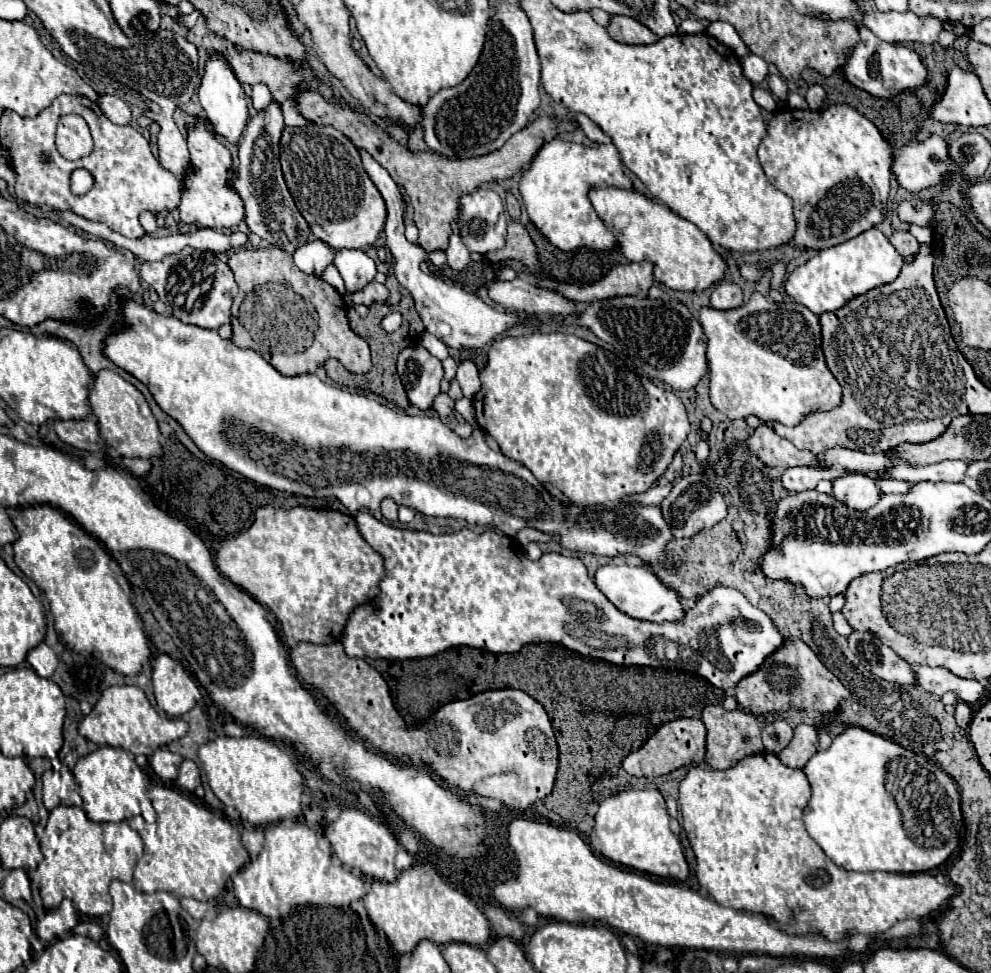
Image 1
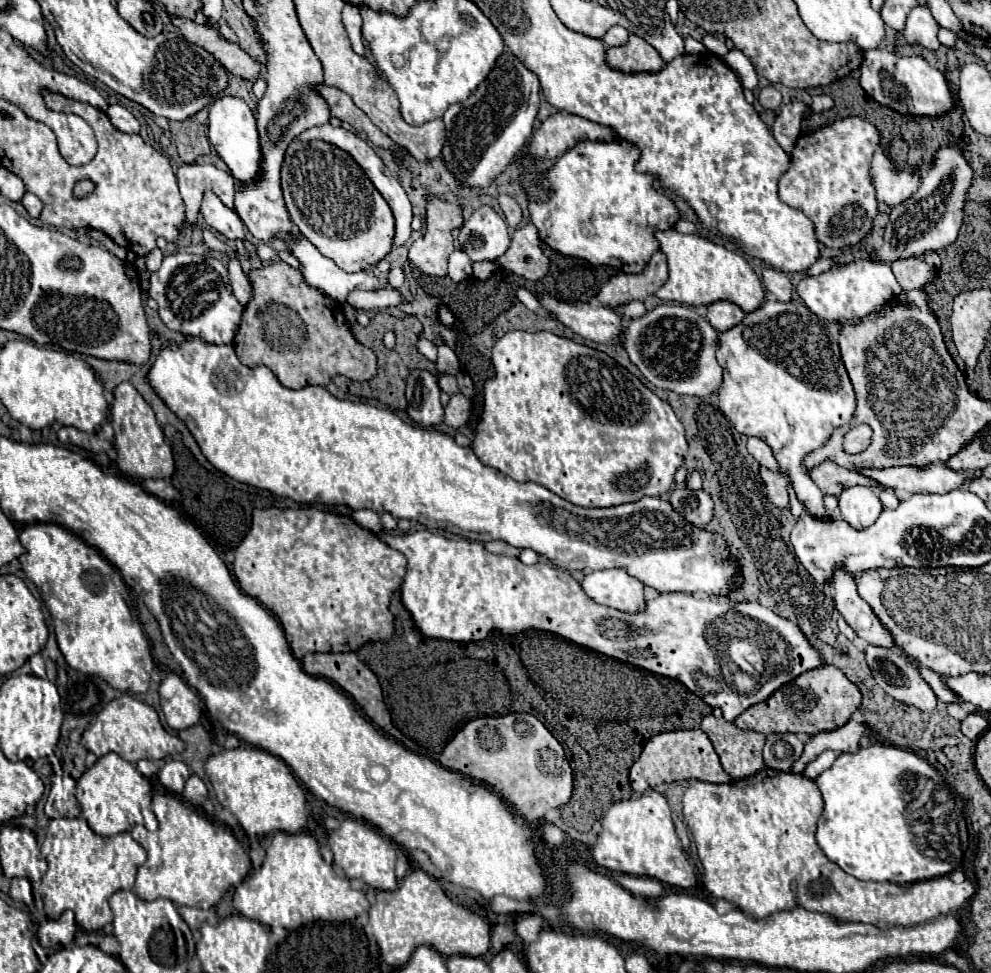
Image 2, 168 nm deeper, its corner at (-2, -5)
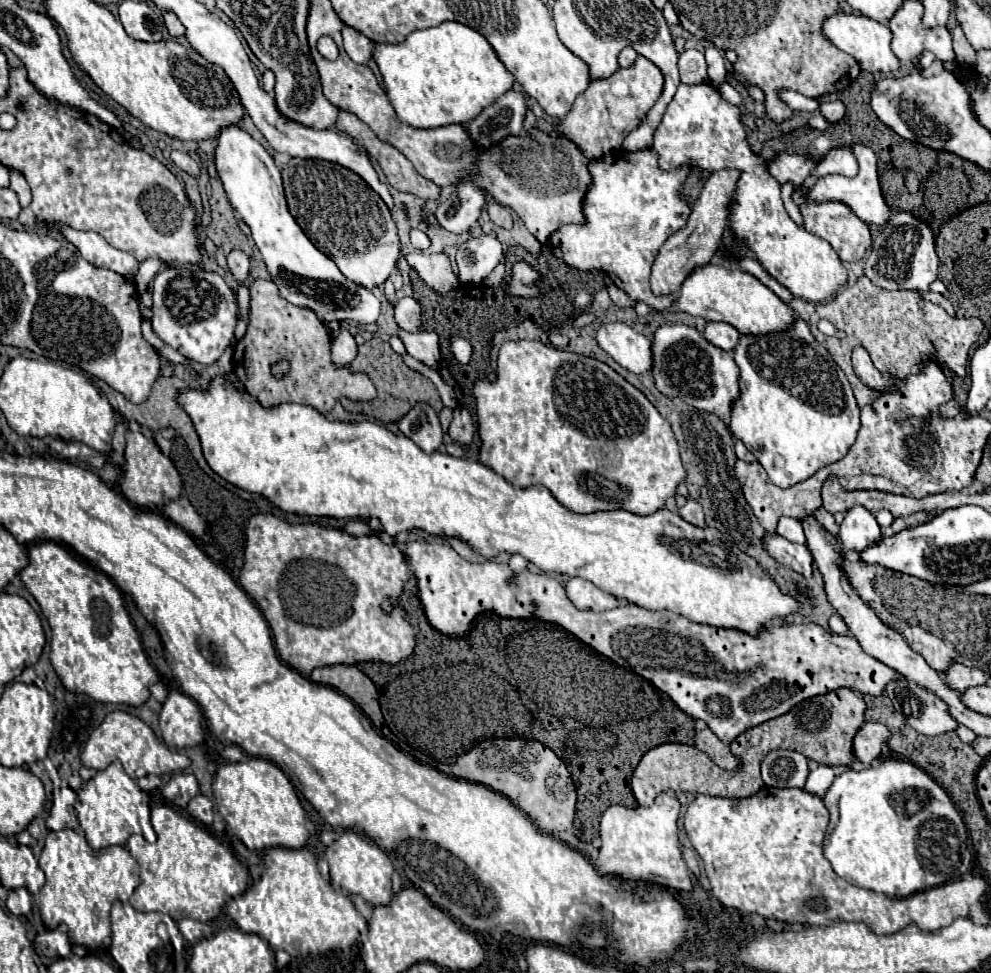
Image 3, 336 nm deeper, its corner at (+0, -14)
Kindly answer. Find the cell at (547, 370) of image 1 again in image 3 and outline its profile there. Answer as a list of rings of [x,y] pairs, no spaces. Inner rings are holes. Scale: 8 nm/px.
[[[536,340],[504,342],[498,350],[496,382],[474,384],[478,432],[482,448],[478,460],[502,474],[512,486],[546,486],[562,506],[578,514],[600,510],[628,510],[652,514],[674,496],[686,472],[670,424],[648,398],[600,360],[558,350]]]

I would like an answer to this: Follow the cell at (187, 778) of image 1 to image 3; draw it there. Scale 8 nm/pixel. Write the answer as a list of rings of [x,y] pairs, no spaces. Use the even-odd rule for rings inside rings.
[[[198,794],[188,802],[188,812],[192,814],[192,818],[200,820],[202,824],[206,824],[206,826],[212,824],[212,818],[214,818],[212,802],[204,794]]]

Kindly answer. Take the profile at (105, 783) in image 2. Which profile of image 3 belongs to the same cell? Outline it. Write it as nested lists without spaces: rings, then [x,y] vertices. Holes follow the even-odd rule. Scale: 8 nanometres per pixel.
[[[112,762],[106,770],[100,770],[92,780],[84,782],[74,804],[80,828],[86,834],[88,844],[94,850],[120,844],[124,846],[132,835],[143,835],[148,842],[156,842],[156,834],[150,821],[150,797],[124,772],[120,762]]]

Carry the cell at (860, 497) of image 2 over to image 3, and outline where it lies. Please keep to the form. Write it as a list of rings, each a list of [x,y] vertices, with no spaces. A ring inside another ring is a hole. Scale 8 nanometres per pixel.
[[[852,506],[850,510],[846,510],[838,536],[846,550],[856,550],[856,552],[864,550],[870,544],[876,544],[882,538],[874,514],[864,506]]]

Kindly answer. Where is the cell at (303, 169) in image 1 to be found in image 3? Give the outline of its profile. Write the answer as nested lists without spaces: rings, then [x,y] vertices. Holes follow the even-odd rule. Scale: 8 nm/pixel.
[[[290,158],[282,168],[282,180],[290,214],[294,214],[294,220],[302,226],[310,242],[314,242],[346,278],[364,288],[374,288],[392,274],[400,256],[396,224],[382,198],[358,174],[324,160]]]

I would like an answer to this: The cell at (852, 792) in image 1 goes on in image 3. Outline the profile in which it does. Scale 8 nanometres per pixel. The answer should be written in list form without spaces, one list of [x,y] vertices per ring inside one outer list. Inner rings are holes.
[[[890,758],[876,768],[870,766],[860,772],[846,770],[836,776],[822,800],[832,820],[824,838],[824,856],[832,864],[832,870],[854,886],[904,898],[958,880],[970,868],[972,852],[968,850],[968,832],[960,812],[934,780],[910,762]]]

